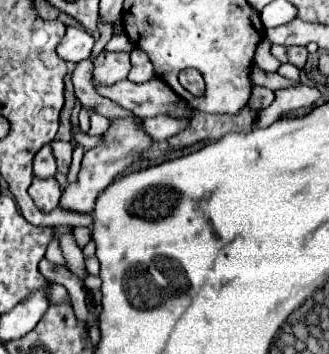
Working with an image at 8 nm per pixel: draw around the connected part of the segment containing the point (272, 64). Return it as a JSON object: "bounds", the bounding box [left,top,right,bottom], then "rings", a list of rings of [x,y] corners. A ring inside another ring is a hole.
{"bounds":[255,40,281,72],"rings":[[[267,40],[261,42],[261,46],[259,46],[259,50],[257,50],[255,54],[257,54],[257,56],[255,56],[255,64],[257,64],[259,68],[263,68],[265,72],[277,72],[277,70],[279,70],[281,62],[271,54],[271,44],[269,44]]]}

